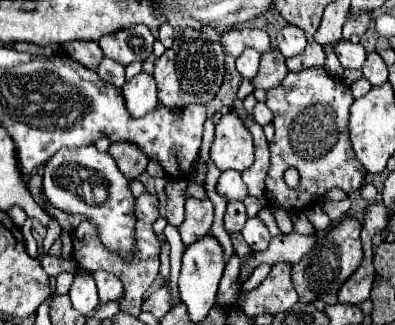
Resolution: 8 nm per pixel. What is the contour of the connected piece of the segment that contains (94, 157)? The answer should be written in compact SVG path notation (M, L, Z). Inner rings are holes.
M95 145L79 147L79 149L59 149L47 163L45 175L41 183L41 197L65 211L65 213L81 213L91 219L99 227L99 237L103 245L111 251L121 253L123 257L131 257L133 241L135 241L135 197L129 191L129 181L119 175L115 169L115 161L111 161L109 153L97 151Z

